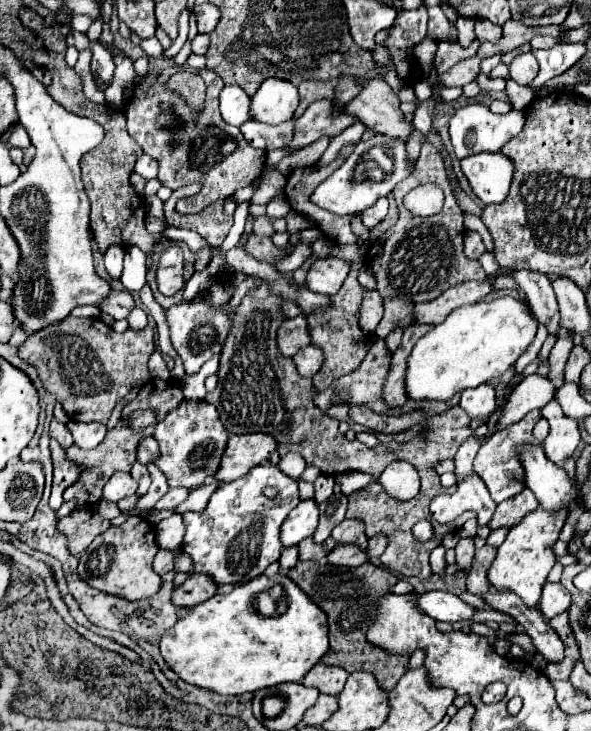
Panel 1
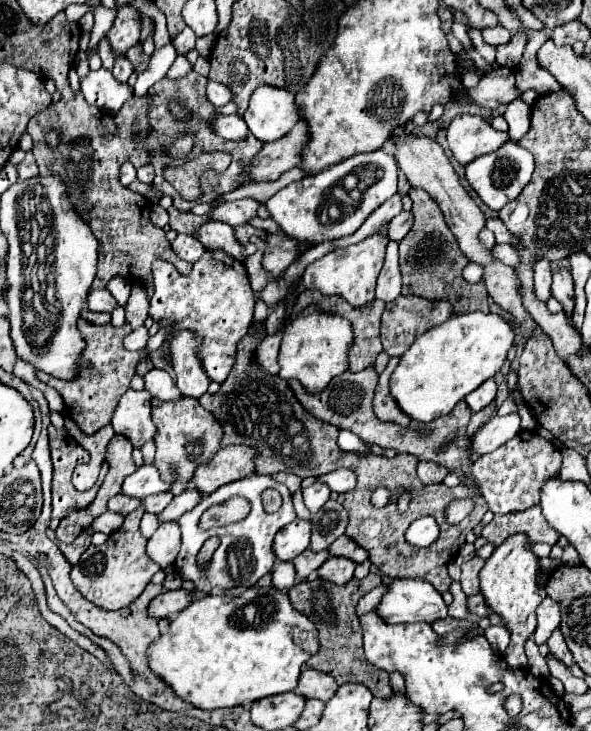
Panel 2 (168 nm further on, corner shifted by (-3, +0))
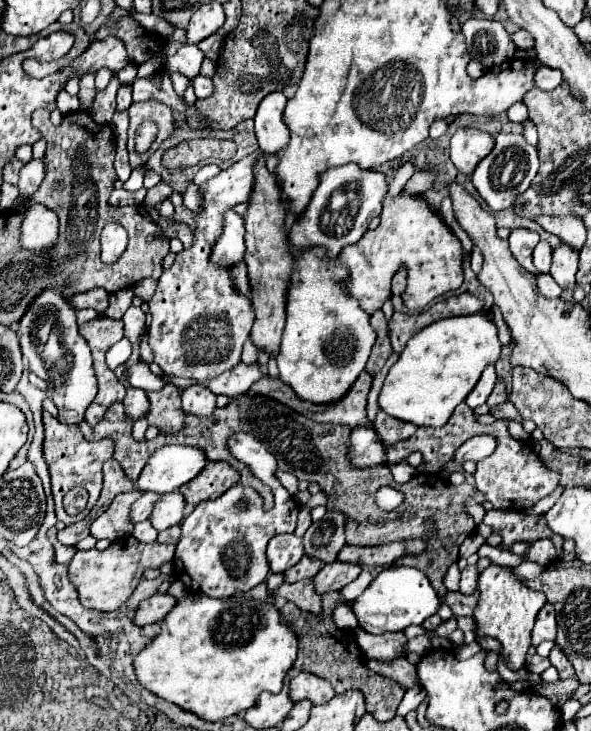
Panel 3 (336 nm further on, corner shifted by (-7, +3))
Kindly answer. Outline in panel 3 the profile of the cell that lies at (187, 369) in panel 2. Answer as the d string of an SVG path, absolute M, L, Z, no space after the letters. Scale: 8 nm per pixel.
M190 385L182 391L182 407L192 415L206 417L216 407L216 395L202 385Z

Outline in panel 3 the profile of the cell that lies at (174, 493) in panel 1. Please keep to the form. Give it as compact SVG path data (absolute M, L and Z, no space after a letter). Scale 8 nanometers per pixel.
M144 493L144 495L134 503L134 507L132 507L132 513L130 513L130 515L132 515L134 523L140 523L140 521L148 519L158 499L160 499L158 493Z

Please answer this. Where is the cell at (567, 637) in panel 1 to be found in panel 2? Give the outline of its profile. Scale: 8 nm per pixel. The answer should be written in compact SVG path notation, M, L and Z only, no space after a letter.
M554 630L554 634L548 638L548 648L550 648L550 654L556 658L556 660L560 660L562 664L566 664L568 668L572 666L572 656L570 656L570 650L566 648L566 644L564 644L564 638L562 638L562 634L560 634L560 630Z

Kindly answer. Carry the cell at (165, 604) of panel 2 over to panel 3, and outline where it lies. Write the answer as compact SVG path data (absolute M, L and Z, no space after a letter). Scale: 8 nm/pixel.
M156 593L156 595L152 595L152 597L148 597L140 603L134 619L136 619L138 625L162 621L174 605L176 605L176 597L172 597L170 593Z

